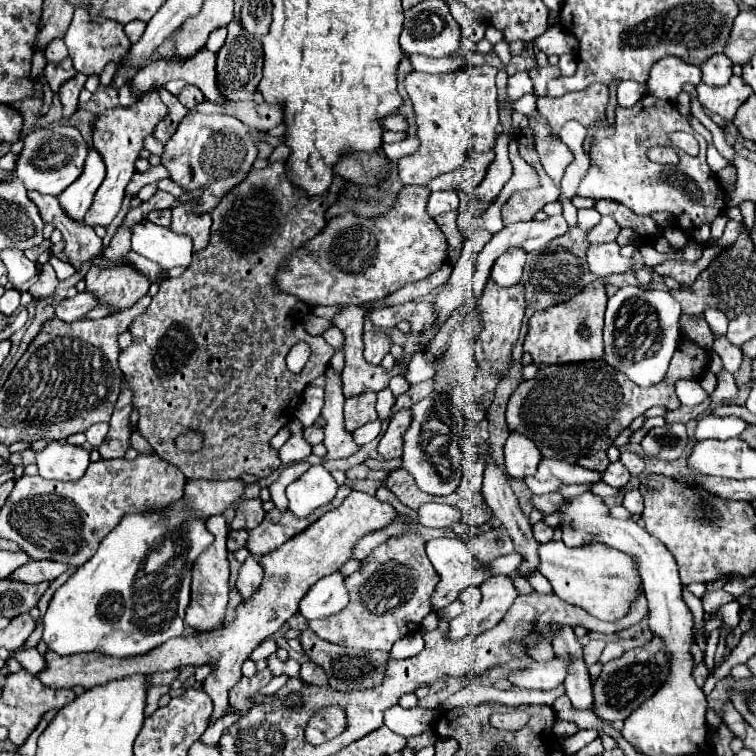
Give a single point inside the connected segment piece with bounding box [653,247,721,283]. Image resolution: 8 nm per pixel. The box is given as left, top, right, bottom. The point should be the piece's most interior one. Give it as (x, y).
(682, 271)

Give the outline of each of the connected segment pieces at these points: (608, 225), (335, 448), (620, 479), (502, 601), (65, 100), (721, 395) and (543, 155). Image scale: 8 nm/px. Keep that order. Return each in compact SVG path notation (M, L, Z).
M601 217L601 221L587 231L587 243L595 245L595 243L609 243L615 241L619 235L619 225L611 219L611 217Z
M327 369L325 375L327 375L325 407L323 407L321 417L325 419L323 445L327 447L329 453L327 453L324 462L349 457L359 449L359 445L353 441L353 435L347 429L343 429L343 403L345 403L345 397L341 393L341 379L331 369Z
M617 461L617 463L611 463L611 465L605 469L605 473L603 473L603 481L605 481L607 485L615 487L615 489L625 487L629 479L631 479L629 471L627 471L619 461Z
M495 575L487 579L481 585L481 591L483 591L483 599L479 607L451 621L447 631L447 637L451 641L461 641L467 635L477 635L495 627L517 597L513 579L509 575Z
M77 73L73 79L67 81L67 85L61 85L59 97L61 97L61 103L63 103L63 117L69 117L77 109L77 103L79 103L77 97L79 97L85 81L87 81L87 77Z
M721 369L721 373L717 375L717 387L711 393L711 403L723 403L727 399L733 399L737 395L737 391L739 389L737 389L735 377L727 369Z
M535 113L535 121L529 121L529 127L535 129L535 149L539 153L541 165L561 191L561 179L563 179L567 165L573 161L573 153L569 151L565 143L553 137L551 127L545 125L537 113Z

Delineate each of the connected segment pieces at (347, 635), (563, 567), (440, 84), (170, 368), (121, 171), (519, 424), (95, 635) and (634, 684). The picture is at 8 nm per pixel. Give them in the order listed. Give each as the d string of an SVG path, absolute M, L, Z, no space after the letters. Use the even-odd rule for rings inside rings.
M405 533L401 537L393 537L387 543L379 545L367 559L361 561L361 569L345 579L345 585L351 595L349 605L331 617L309 621L309 629L325 641L331 641L343 647L367 649L367 651L373 651L373 649L389 651L397 639L419 631L421 621L425 619L427 613L431 613L431 595L435 593L441 579L441 575L433 569L431 561L427 559L425 545L427 541L417 533Z
M563 541L541 543L537 569L549 579L557 597L583 607L601 621L621 619L629 611L633 597L641 591L641 579L639 573L635 573L631 557L605 545L569 549Z
M491 65L465 67L457 73L409 73L405 91L413 103L419 149L399 159L399 179L407 185L427 185L433 177L459 169L469 151L489 153L497 143L497 69Z
M275 161L275 163L269 163L267 167L263 169L253 169L245 181L241 181L241 185L235 185L227 197L223 197L217 205L217 209L213 209L213 225L211 225L211 239L209 239L209 245L197 253L193 253L193 263L187 267L187 271L177 277L177 279L165 279L159 283L159 293L153 297L151 305L147 307L147 311L139 317L135 317L135 321L131 323L129 331L133 335L133 343L121 351L119 355L119 367L125 375L125 381L131 383L133 387L133 405L139 409L139 431L141 435L147 437L149 445L153 447L155 453L159 453L165 461L177 465L181 469L181 473L191 481L191 479L237 479L239 475L257 475L257 477L267 477L271 475L271 471L279 469L281 465L281 459L279 459L279 453L269 445L269 439L279 431L283 429L295 415L297 407L299 407L299 401L303 397L303 391L305 387L309 385L309 381L317 379L319 375L325 373L327 365L329 365L329 359L333 357L335 349L321 337L321 335L311 335L303 329L295 329L297 325L297 319L295 319L295 305L299 303L297 297L289 297L287 293L281 293L275 285L273 285L273 277L277 277L277 269L281 269L281 263L285 263L289 259L289 253L297 251L305 241L313 239L325 225L325 211L333 205L333 201L337 199L337 193L343 189L345 185L345 179L341 175L335 175L329 191L323 195L323 197L309 197L303 189L297 189L295 185L291 185L289 181L289 175L287 175L287 167L285 167L285 161ZM299 341L305 341L309 347L311 347L311 357L305 365L305 371L301 373L291 373L285 365L285 357L287 353L291 351L291 347ZM187 429L197 429L203 433L205 441L203 441L203 449L199 453L185 453L185 451L179 451L173 443L173 439L177 435L181 435L183 431Z
M149 89L147 93L143 93L143 97L133 103L129 109L109 109L105 111L99 121L95 123L95 131L93 131L93 147L95 151L101 155L103 163L107 165L107 177L101 183L101 187L95 193L95 201L89 209L89 213L85 215L85 223L95 227L95 225L109 225L113 221L113 217L117 215L117 211L121 209L121 201L125 195L127 185L131 183L133 175L137 173L135 169L135 161L139 159L139 153L145 149L145 139L149 135L153 135L157 123L161 119L165 119L167 113L167 105L161 101L157 89Z
M681 337L681 343L671 359L669 371L665 379L657 385L641 389L639 385L633 385L629 377L623 373L617 373L617 369L609 369L605 365L605 359L599 361L583 361L577 365L549 365L543 367L535 379L519 383L519 387L513 391L509 403L507 403L507 427L511 433L523 433L525 437L533 439L535 445L539 447L543 457L551 459L563 459L563 461L577 461L581 457L587 457L595 451L605 451L613 439L631 425L631 421L639 415L643 415L651 407L665 407L665 409L677 409L681 403L677 401L675 395L675 383L679 379L689 379L697 381L705 371L709 369L709 349L697 345L689 337Z
M185 497L167 505L161 511L129 513L121 523L101 541L97 553L81 565L59 587L49 601L49 609L43 617L45 631L43 641L59 655L75 655L83 651L101 651L111 657L137 657L149 653L157 645L183 635L185 609L191 601L191 573L197 557L213 543L213 535L207 529L207 517L197 517L189 509Z
M653 637L647 645L625 651L623 657L613 659L603 665L599 679L593 681L593 711L599 719L609 723L625 721L647 697L651 697L669 677L671 661L667 661L667 651L661 637Z

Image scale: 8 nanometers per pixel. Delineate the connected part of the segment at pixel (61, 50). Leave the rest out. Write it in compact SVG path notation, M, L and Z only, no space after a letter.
M63 37L53 39L53 41L47 45L47 49L45 49L45 57L47 57L47 61L53 61L53 63L57 63L57 61L61 61L61 59L67 57L67 47L65 47Z

